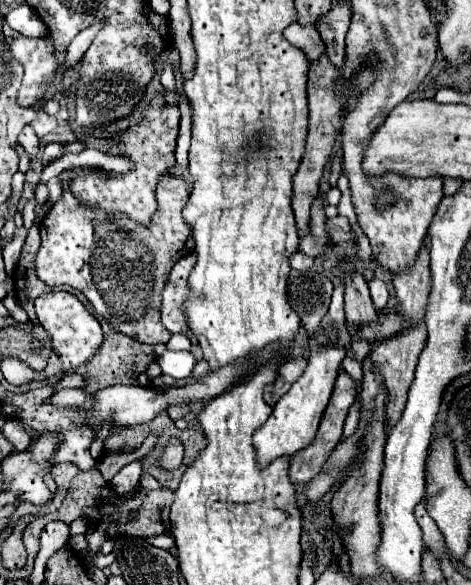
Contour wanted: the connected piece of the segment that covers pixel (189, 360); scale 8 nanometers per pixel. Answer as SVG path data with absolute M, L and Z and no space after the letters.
M165 350L157 358L157 364L161 366L161 374L171 376L175 380L185 380L185 378L189 378L189 374L193 370L195 360L193 360L191 352L171 352L171 350Z

